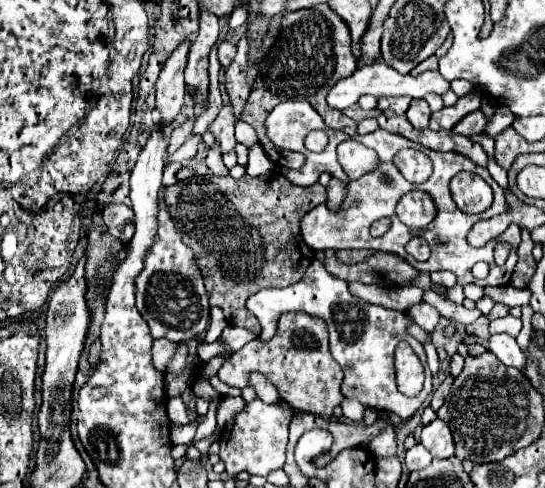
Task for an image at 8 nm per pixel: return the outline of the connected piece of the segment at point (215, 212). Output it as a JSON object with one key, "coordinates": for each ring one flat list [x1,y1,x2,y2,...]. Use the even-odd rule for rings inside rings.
{"coordinates":[[278,173,240,179,204,175,166,187,174,225,182,241,194,251,210,305,220,307,228,323,258,335,260,323,246,309,246,299,264,287,288,287,302,279,314,253,300,235,300,219,308,209,326,203,324,191,320,183,312,187,292,185]]}

